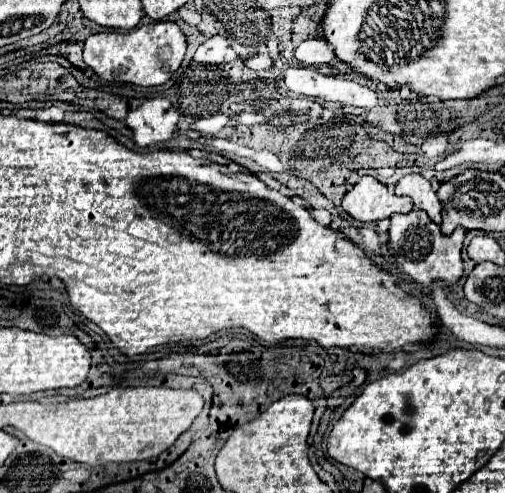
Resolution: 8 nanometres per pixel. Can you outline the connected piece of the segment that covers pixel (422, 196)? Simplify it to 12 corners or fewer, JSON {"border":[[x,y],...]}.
{"border":[[418,173],[396,183],[396,195],[408,195],[416,209],[424,209],[440,223],[442,203],[432,185]]}

